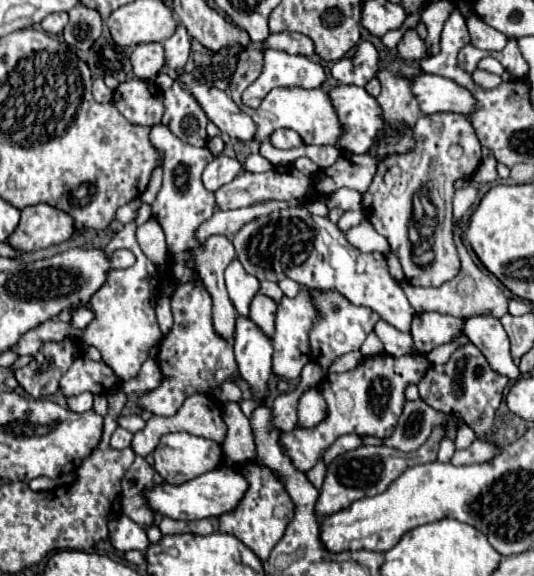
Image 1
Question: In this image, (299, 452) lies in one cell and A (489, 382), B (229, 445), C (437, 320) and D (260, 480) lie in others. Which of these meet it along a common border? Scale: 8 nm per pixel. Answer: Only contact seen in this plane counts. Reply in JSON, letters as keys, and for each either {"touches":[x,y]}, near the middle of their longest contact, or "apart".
{"A":{"touches":[424,374]},"B":"apart","C":{"touches":[419,355]},"D":"apart"}

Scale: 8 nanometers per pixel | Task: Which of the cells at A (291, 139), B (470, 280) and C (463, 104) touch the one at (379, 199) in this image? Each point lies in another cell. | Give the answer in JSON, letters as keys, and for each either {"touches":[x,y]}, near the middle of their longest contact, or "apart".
{"A":"apart","B":{"touches":[445,281]},"C":{"touches":[447,111]}}

